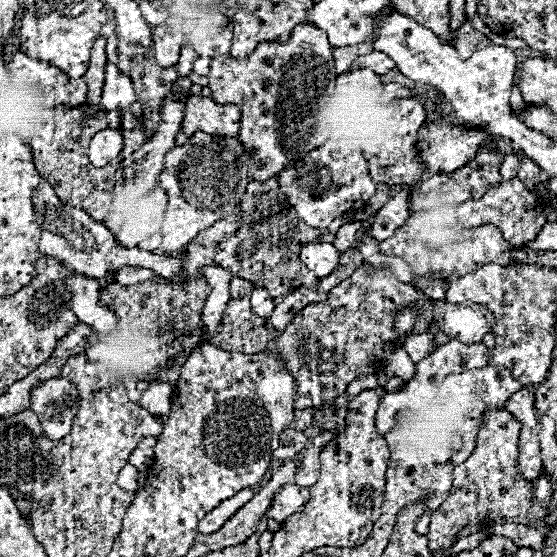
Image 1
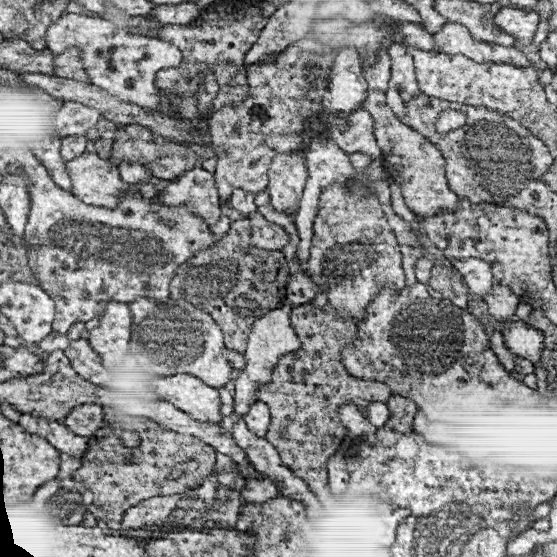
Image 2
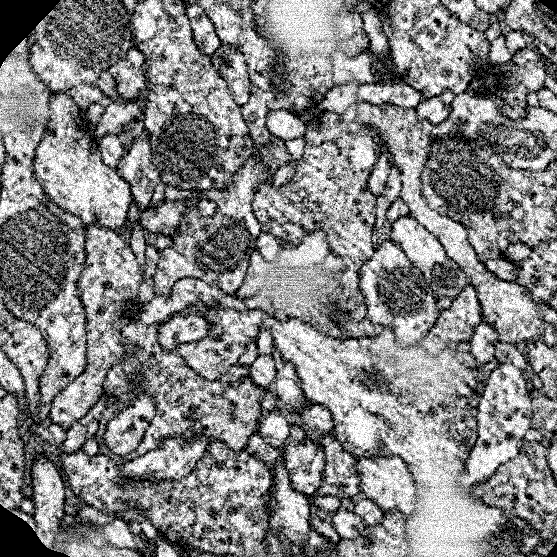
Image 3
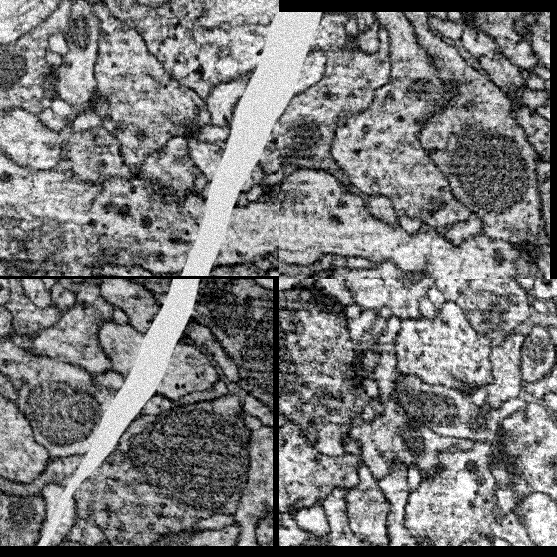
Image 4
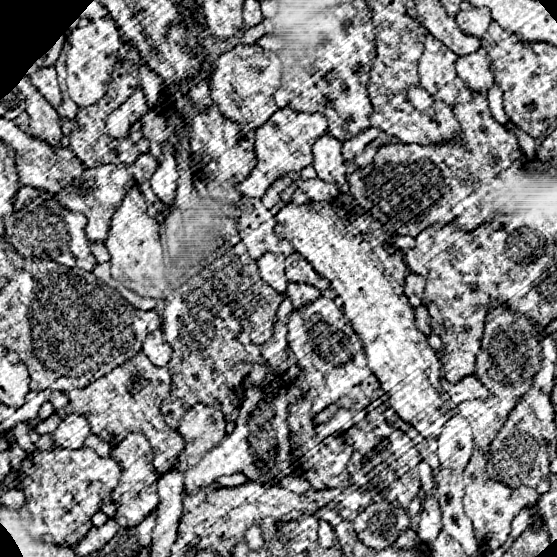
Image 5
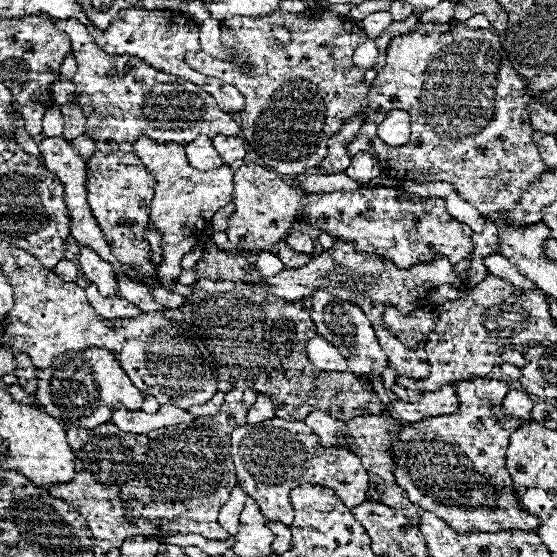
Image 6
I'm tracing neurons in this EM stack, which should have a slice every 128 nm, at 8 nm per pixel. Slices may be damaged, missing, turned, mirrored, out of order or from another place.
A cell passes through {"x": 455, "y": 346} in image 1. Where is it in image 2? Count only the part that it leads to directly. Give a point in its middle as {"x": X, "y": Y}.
{"x": 415, "y": 163}

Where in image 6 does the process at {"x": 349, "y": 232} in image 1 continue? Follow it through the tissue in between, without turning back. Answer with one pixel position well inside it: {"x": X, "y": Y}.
{"x": 202, "y": 155}

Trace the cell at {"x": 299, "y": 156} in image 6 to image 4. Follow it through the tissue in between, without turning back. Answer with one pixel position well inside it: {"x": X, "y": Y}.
{"x": 301, "y": 139}

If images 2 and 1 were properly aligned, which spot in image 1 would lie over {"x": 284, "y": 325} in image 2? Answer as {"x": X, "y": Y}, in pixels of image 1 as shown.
{"x": 233, "y": 289}

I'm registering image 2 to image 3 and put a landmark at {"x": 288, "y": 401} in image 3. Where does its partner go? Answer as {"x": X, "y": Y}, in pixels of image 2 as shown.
{"x": 201, "y": 183}

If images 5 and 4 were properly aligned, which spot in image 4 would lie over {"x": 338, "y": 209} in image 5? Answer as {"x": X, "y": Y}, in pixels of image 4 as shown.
{"x": 276, "y": 189}

